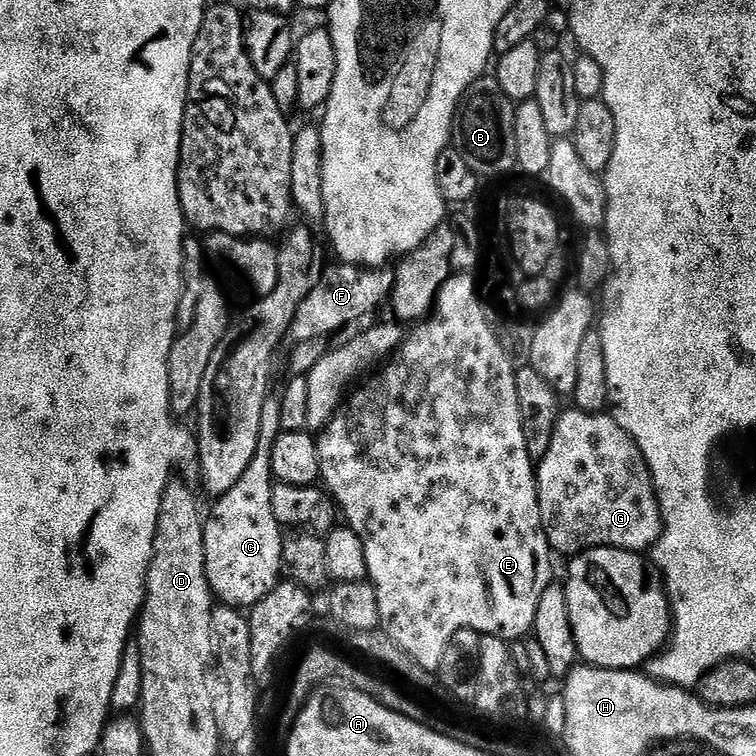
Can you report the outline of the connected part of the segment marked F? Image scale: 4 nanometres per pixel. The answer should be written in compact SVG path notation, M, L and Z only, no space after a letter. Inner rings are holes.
M337 263L337 268L325 267L318 286L298 306L290 333L295 343L310 342L312 338L335 337L354 318L362 318L367 312L375 313L380 303L387 301L392 294L394 275L388 270L373 270L354 264ZM388 271L388 272L384 272Z

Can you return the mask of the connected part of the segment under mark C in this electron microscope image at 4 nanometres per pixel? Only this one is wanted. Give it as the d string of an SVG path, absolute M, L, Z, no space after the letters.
M270 394L262 406L262 430L258 438L258 454L254 462L246 466L246 474L238 478L238 486L219 497L204 522L206 546L206 578L212 587L212 595L221 605L241 610L251 609L281 579L282 525L274 518L272 509L272 467L270 454L282 426L280 397Z

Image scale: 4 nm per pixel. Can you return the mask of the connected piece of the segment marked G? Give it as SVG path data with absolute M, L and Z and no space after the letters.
M579 410L561 411L558 422L554 426L554 438L550 442L550 450L538 461L536 468L536 489L538 490L538 502L540 503L540 513L542 514L542 526L551 546L553 553L564 555L564 558L579 556L581 552L589 552L591 548L617 548L627 552L647 553L653 544L658 542L658 538L664 532L664 519L660 516L660 503L656 497L656 488L652 484L652 475L644 462L644 456L638 450L638 446L618 426L618 422L611 414L597 414L595 412L581 412Z

